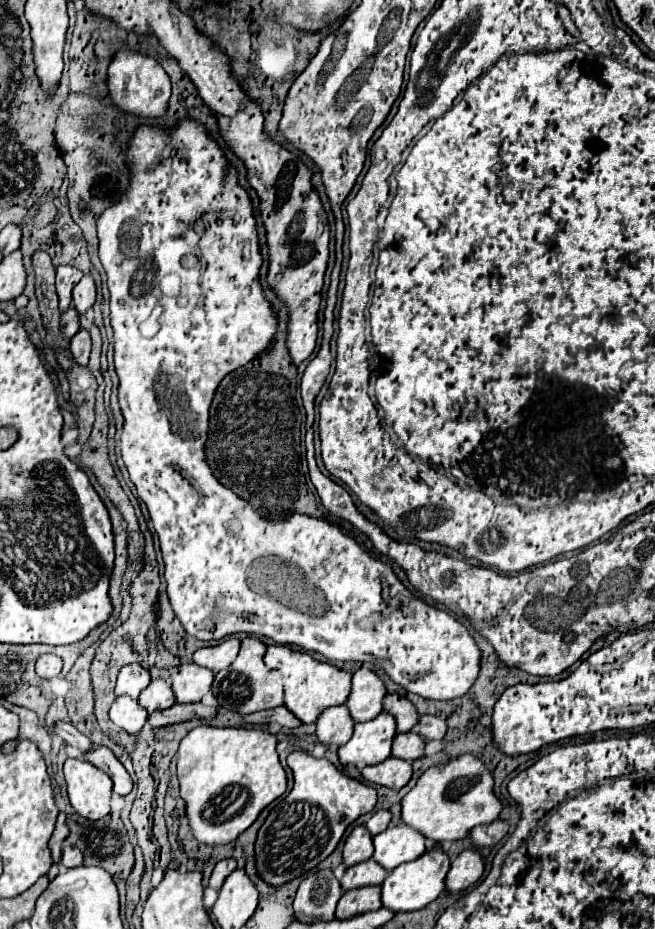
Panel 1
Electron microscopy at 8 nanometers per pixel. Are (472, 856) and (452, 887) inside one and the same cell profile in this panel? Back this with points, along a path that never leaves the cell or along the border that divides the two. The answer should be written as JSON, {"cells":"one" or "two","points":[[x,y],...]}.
{"cells":"one","points":[[463,862]]}

